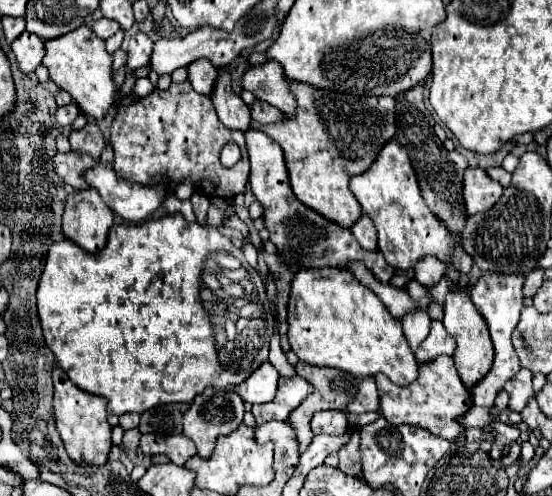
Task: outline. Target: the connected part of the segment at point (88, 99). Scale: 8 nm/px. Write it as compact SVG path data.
M82 24L76 30L62 34L60 38L52 38L44 44L46 56L42 64L48 68L50 80L60 90L66 90L74 98L74 102L82 108L82 112L100 120L112 106L116 96L116 86L112 82L112 56L104 50L104 40L92 34L90 24Z

